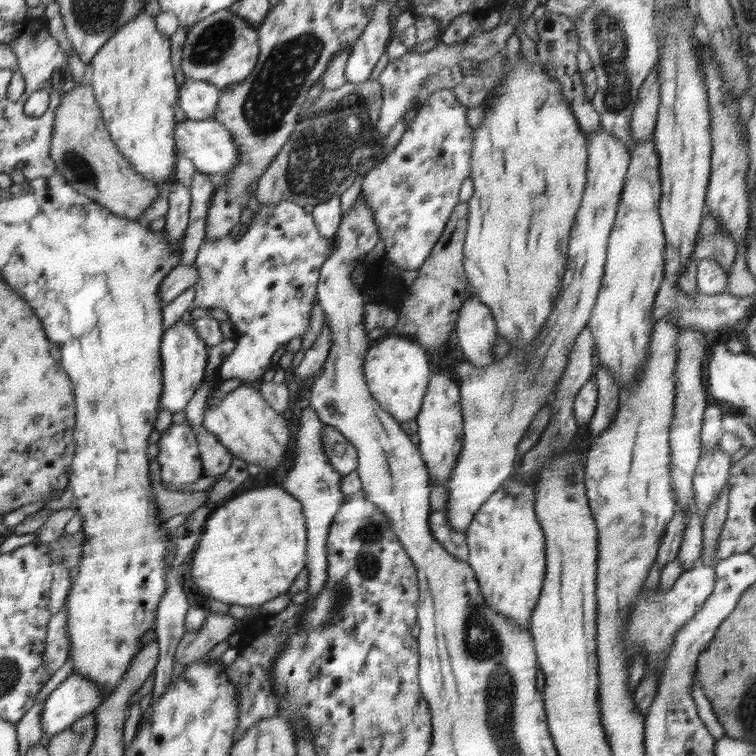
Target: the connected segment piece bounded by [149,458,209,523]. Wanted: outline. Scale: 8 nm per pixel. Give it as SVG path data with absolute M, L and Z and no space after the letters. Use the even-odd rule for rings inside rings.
M157 458L149 460L150 481L152 482L152 493L158 503L159 523L164 523L171 517L180 514L195 512L200 506L206 504L208 494L200 492L169 491L161 484L161 469Z

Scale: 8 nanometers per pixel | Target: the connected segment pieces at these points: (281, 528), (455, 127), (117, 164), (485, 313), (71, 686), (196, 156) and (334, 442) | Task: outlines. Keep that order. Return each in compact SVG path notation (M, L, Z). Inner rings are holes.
M279 486L256 488L216 507L207 518L192 562L192 580L202 592L226 604L259 607L290 588L306 566L306 524L302 504Z
M452 88L433 92L420 103L410 127L392 151L364 176L361 192L374 211L378 234L386 244L385 257L401 270L417 270L422 266L440 238L450 213L460 202L460 186L470 176L470 153L474 143L474 129L467 122L465 109Z
M89 80L74 85L62 97L61 105L56 111L56 128L53 132L50 158L57 163L59 174L65 175L78 194L86 195L122 217L140 219L159 195L160 184L146 180L138 172L134 172L130 162L116 148L106 130Z
M470 296L458 312L455 329L458 347L467 362L474 366L494 364L492 350L495 350L499 338L490 307L480 302L478 297Z
M70 674L45 699L40 717L43 734L52 738L66 731L76 720L96 710L106 697L98 684L80 674Z
M187 119L185 122L176 124L174 128L174 141L176 141L176 152L180 150L184 156L190 158L194 167L208 174L226 174L240 164L240 149L234 143L234 137L226 126L215 119L194 121Z
M325 424L322 426L322 444L325 454L329 457L331 466L339 474L348 475L357 470L358 458L356 448L344 438L334 426Z

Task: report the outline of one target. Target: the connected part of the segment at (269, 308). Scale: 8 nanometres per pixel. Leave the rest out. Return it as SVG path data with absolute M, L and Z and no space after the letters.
M282 201L269 205L255 204L254 211L250 227L236 239L206 239L202 243L196 260L198 282L194 286L195 299L189 306L190 310L221 308L227 312L234 326L236 347L221 362L218 375L222 379L238 378L249 383L261 380L271 367L272 355L280 346L308 332L316 302L319 272L332 249L328 237L322 237L318 232L312 214L306 213L298 203Z

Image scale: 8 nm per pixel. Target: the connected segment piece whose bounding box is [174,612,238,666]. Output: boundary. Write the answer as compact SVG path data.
M210 613L198 631L186 631L174 653L174 662L184 666L204 657L216 644L236 632L236 620L230 613Z

